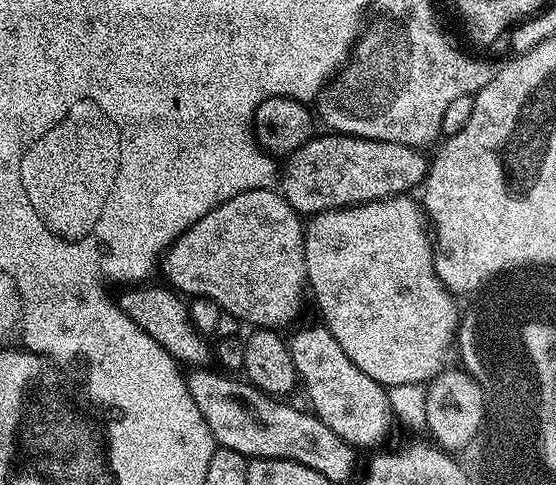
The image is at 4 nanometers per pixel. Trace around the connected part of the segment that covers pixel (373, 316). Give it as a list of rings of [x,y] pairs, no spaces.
[[[410,194],[390,195],[386,199],[368,201],[364,204],[351,204],[349,207],[328,209],[326,212],[311,215],[304,224],[306,279],[309,291],[312,293],[312,300],[314,296],[319,310],[322,311],[321,323],[332,334],[332,338],[336,338],[336,342],[340,342],[340,350],[344,350],[344,354],[348,354],[348,358],[354,365],[360,370],[364,370],[364,374],[368,374],[368,378],[372,378],[383,386],[426,384],[433,380],[439,372],[443,371],[444,365],[447,363],[447,361],[445,362],[446,351],[449,350],[450,343],[455,343],[456,333],[459,331],[459,305],[451,291],[442,284],[438,275],[434,273],[436,248],[432,243],[431,233],[428,231],[428,220],[424,215],[424,209],[415,197],[413,200],[412,196]]]

